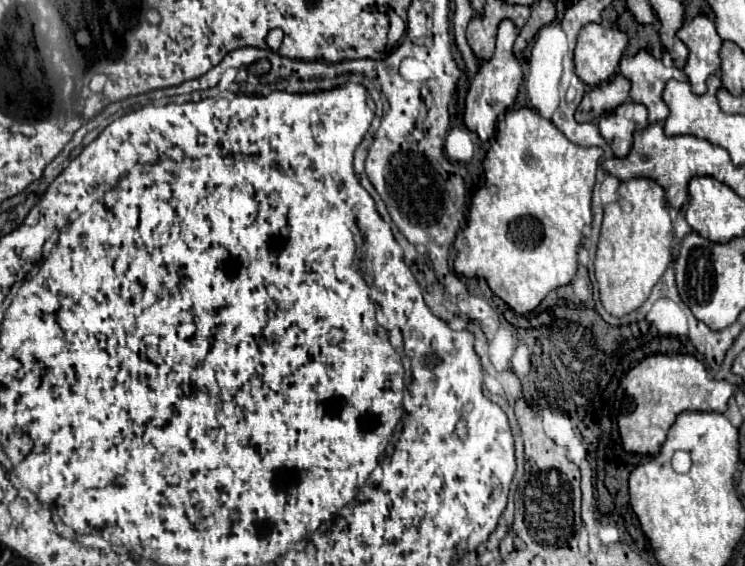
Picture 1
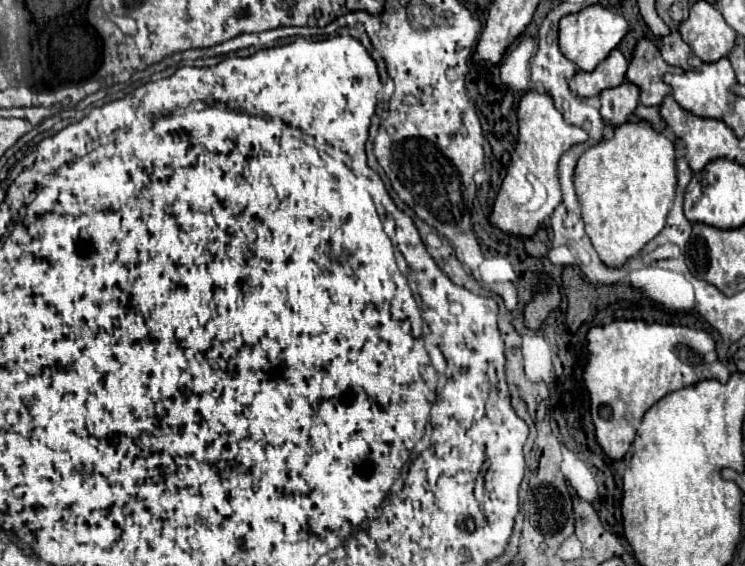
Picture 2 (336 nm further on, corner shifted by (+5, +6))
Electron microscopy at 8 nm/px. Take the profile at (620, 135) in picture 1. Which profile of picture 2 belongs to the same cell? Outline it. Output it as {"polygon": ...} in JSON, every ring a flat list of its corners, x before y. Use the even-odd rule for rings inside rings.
{"polygon":[[623,83,613,89,605,89,601,93,601,119,611,125,625,125,631,121,631,115,635,113,635,107,639,103,639,89,637,85]]}

